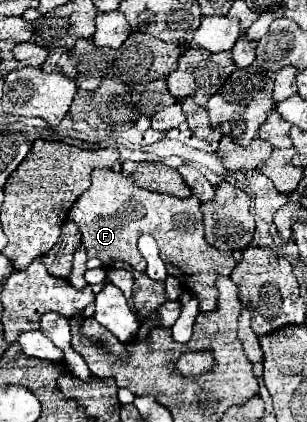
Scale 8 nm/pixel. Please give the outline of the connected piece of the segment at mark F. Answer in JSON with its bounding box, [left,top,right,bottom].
[68,170,236,310]

